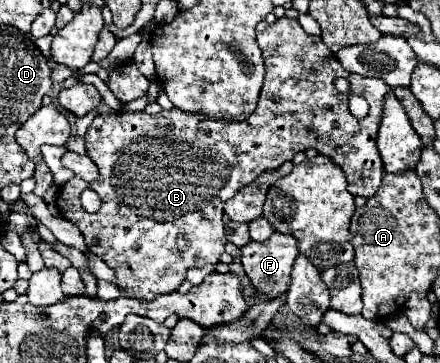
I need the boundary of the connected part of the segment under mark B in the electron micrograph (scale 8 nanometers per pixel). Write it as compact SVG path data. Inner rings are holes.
M279 18L275 20L273 24L269 22L261 22L257 26L257 44L259 48L263 50L263 58L265 58L265 82L263 82L263 90L261 90L261 98L259 98L259 104L257 104L257 110L245 120L245 122L227 122L227 120L211 120L211 118L199 118L199 114L183 114L181 110L161 110L157 116L151 116L147 112L119 112L119 114L97 114L91 128L87 130L85 134L85 148L87 148L87 156L97 164L99 168L99 178L95 182L89 184L91 190L95 190L101 198L101 208L99 212L95 214L89 214L85 212L85 208L81 206L81 192L87 188L85 182L67 182L63 188L59 188L57 192L57 198L55 198L55 206L59 208L61 216L69 222L73 222L83 238L85 238L85 244L87 248L97 254L109 268L115 270L115 286L121 290L121 296L123 298L135 298L135 300L145 300L145 302L151 302L153 298L161 296L161 294L171 294L175 292L183 280L185 280L185 272L189 268L203 268L205 264L217 264L219 262L219 256L225 252L225 234L223 234L223 204L233 198L243 186L251 184L257 176L261 176L263 172L271 172L271 170L277 170L281 166L281 162L287 162L291 160L297 152L303 152L307 148L315 148L319 154L331 158L345 174L345 180L347 180L347 190L353 194L353 196L363 196L363 198L371 198L375 196L375 192L379 190L381 186L381 178L383 178L383 164L381 164L381 158L379 158L379 150L375 150L375 138L377 138L377 130L381 126L381 118L383 118L383 100L385 96L391 92L391 86L387 86L383 80L379 78L363 78L359 74L347 74L347 70L343 70L343 66L339 66L339 62L335 62L335 54L331 50L327 50L325 42L319 38L319 36L311 36L307 34L301 24L295 20L295 18ZM335 78L347 78L349 80L349 86L351 86L351 94L357 94L357 96L363 96L367 102L369 102L369 114L361 120L353 118L351 112L349 112L349 94L341 94L335 90L333 86L333 80Z

